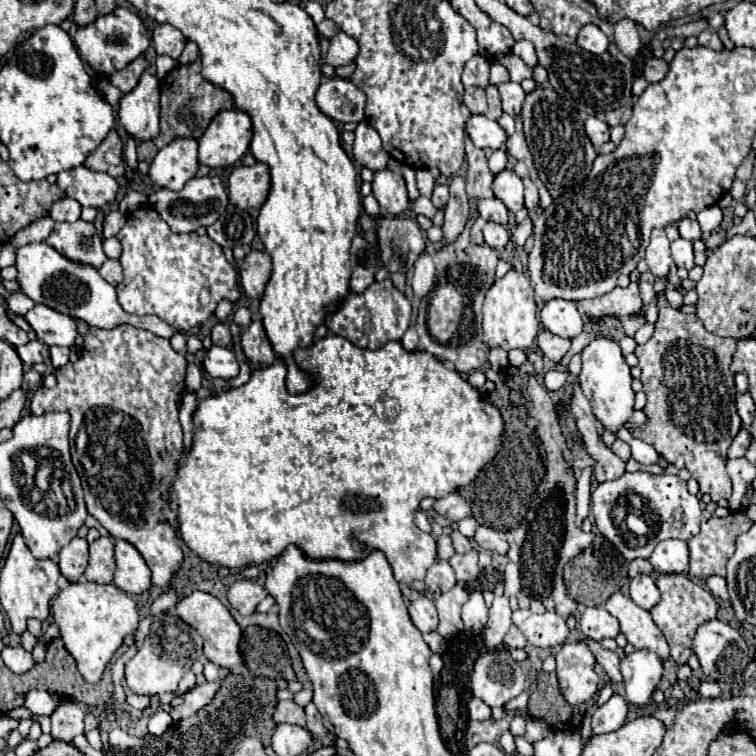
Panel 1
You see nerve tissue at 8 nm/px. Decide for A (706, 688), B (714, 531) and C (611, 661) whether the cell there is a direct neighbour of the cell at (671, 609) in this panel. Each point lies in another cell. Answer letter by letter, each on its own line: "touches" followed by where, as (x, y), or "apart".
A: apart
B: touches (694, 579)
C: apart

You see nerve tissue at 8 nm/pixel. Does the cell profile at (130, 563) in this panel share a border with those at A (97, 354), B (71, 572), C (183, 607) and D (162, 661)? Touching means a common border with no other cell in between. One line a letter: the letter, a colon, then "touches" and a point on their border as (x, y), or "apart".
A: touches (141, 556)
B: apart
C: apart
D: apart

